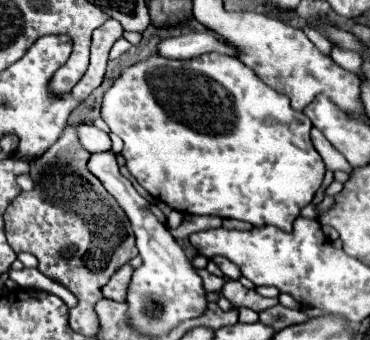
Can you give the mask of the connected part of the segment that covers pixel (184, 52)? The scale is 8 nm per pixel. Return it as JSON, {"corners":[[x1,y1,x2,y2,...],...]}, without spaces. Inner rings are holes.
{"corners":[[186,34,178,38,168,38,158,44,158,54,172,60,190,60,202,56,206,52,220,52,230,54,232,50,224,44,224,40,212,34]]}

